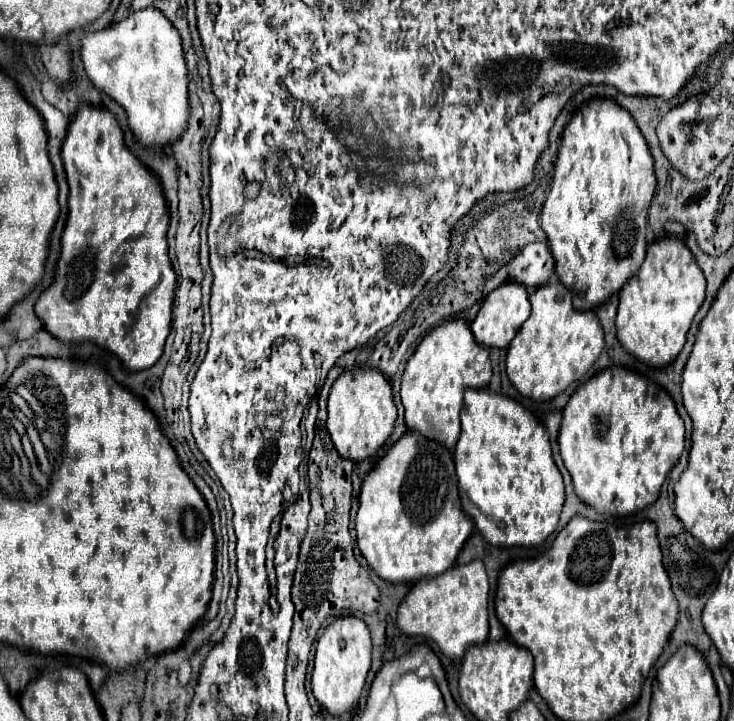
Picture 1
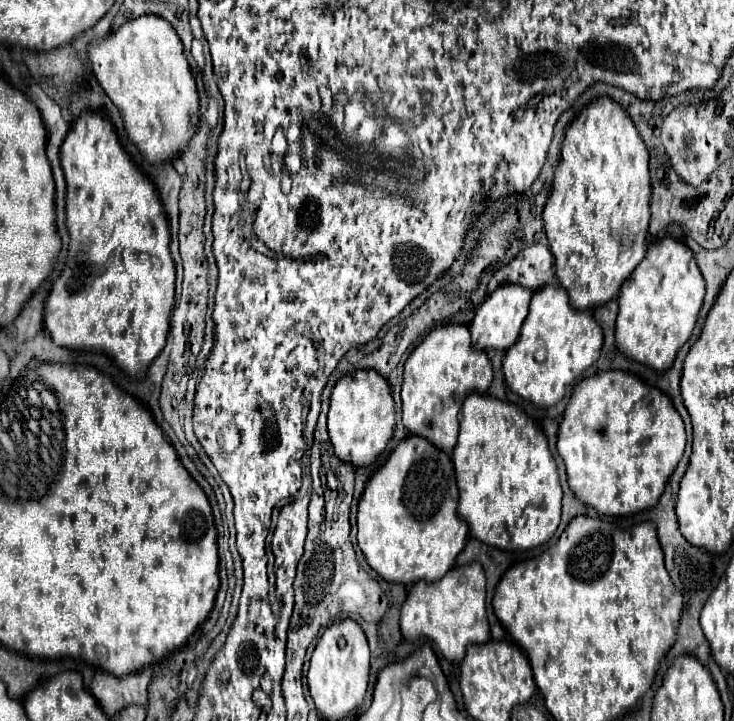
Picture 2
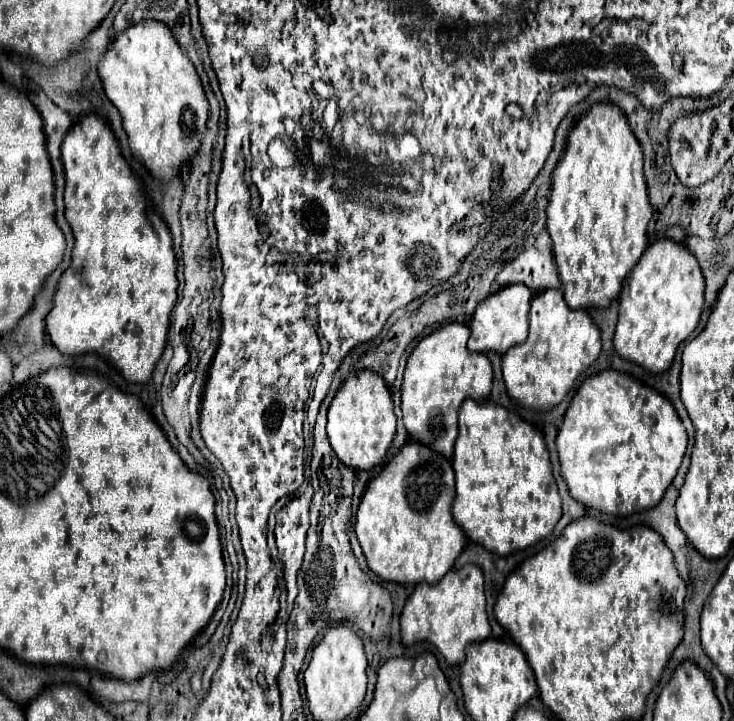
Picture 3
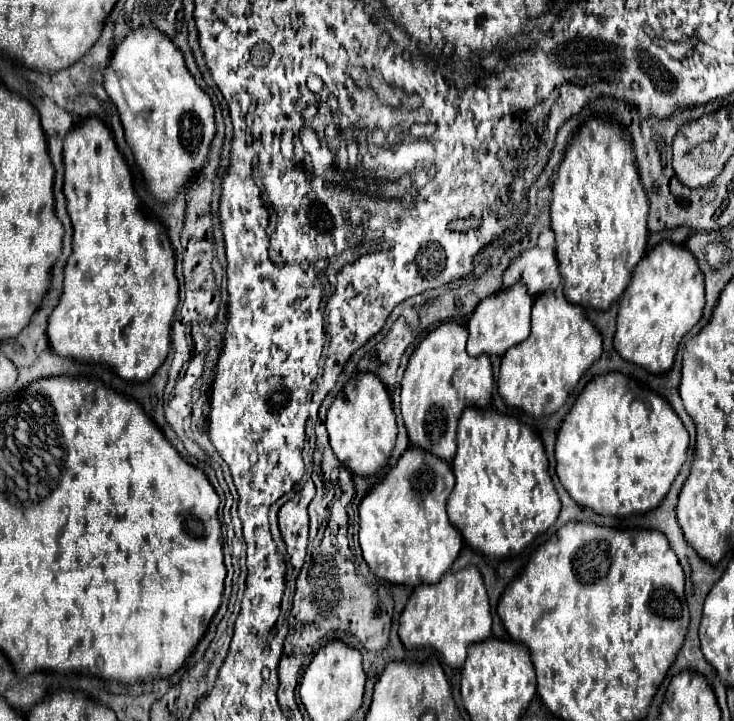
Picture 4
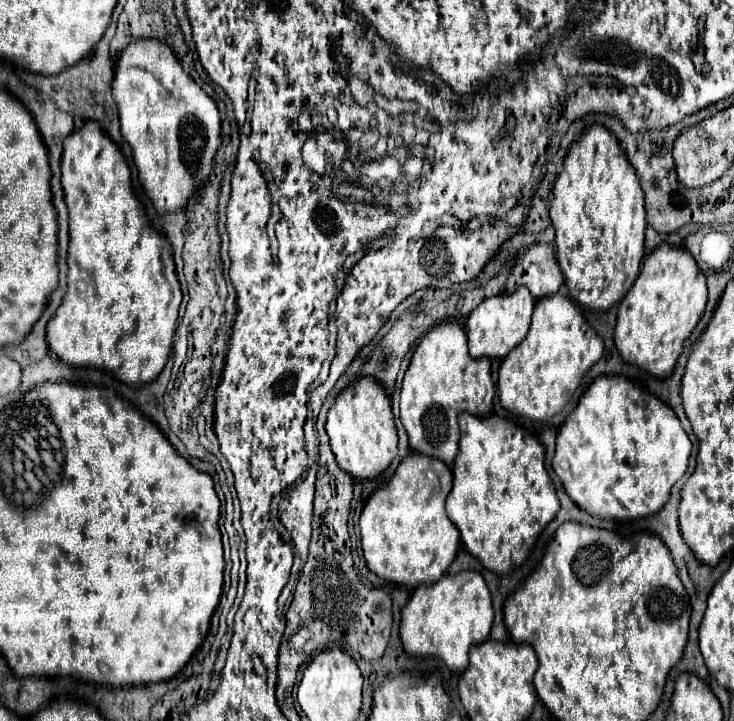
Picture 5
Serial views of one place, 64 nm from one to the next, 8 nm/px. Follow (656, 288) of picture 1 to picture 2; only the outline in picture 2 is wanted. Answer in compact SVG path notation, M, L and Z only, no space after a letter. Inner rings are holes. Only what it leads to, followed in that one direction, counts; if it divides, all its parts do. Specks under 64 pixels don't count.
M670 236L650 244L644 260L638 264L638 268L622 284L620 290L620 298L618 298L620 312L616 318L616 348L622 354L626 354L630 360L636 360L656 372L668 370L680 346L692 336L702 302L704 302L704 280L702 280L702 272L698 272L698 264L690 248L686 248L682 240Z

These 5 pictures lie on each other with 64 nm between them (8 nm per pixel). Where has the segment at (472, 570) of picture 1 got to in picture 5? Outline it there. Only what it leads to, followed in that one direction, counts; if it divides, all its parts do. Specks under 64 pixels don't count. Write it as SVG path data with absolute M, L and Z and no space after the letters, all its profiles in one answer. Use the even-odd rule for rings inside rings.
M458 572L454 576L442 576L436 584L430 586L418 586L408 600L408 604L402 608L402 622L400 622L400 640L408 656L422 656L422 658L438 658L446 664L450 672L464 672L468 668L468 650L474 644L480 644L490 636L494 620L492 600L490 592L486 588L484 578L478 572Z

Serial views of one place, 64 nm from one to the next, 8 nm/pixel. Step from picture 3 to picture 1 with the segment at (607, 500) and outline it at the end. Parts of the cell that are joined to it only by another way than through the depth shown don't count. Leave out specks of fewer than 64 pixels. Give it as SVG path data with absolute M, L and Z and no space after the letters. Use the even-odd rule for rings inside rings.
M614 366L592 376L570 396L562 412L558 446L578 498L600 514L624 516L658 500L668 472L684 450L684 422L664 388Z

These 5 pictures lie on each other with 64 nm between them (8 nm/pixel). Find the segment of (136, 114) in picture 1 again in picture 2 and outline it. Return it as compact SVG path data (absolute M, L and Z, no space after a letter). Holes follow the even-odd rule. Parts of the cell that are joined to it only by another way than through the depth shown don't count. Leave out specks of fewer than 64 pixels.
M140 16L138 20L126 22L108 38L90 46L90 62L96 80L122 112L128 138L150 164L164 164L188 148L200 126L200 98L188 60L182 54L182 42L166 20L158 20L158 16Z

